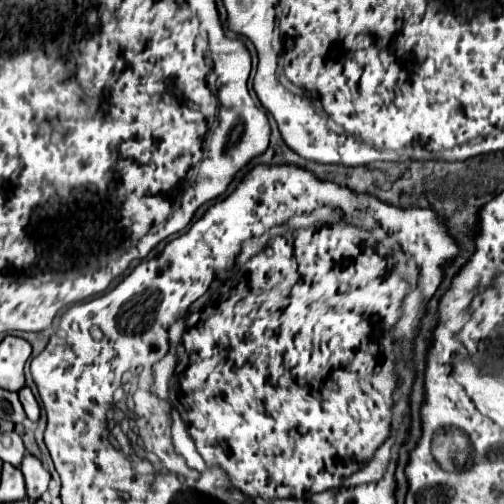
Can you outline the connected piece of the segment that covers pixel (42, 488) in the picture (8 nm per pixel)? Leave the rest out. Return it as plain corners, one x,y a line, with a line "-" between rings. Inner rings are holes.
32,454
24,456
24,462
20,464
20,470
22,470
24,480
26,480
26,492
28,492
28,496
34,498
34,500
38,500
48,490
48,484
50,484
48,470

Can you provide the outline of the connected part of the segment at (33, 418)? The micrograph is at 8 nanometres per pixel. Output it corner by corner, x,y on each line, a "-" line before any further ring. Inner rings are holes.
24,386
24,388
18,392
18,396
20,396
20,402
22,402
24,410
26,410
28,420
30,420
30,422
38,422
38,418
40,418
40,406
38,406
32,390
30,390
28,386

